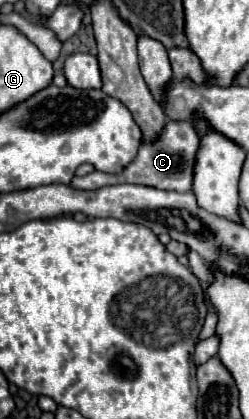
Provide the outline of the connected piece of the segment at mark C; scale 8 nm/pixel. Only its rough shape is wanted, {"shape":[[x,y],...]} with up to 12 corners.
{"shape":[[167,121],[119,175],[73,177],[73,189],[117,183],[191,191],[201,137]]}

